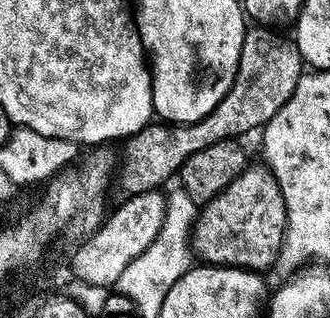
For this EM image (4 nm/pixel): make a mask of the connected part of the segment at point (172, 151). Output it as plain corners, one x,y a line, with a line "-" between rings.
260,25
246,30
237,80
227,97
215,105
215,113
203,117
198,123
150,125
124,144
125,160
119,163
119,183
121,179
126,196
161,191
168,179
176,180
180,176
181,167
195,157
195,153
203,153
203,149
211,149
211,145
219,145
228,139
244,140
244,135
260,132
271,122
291,100
300,79
307,74
306,61
296,42
281,34
285,33

